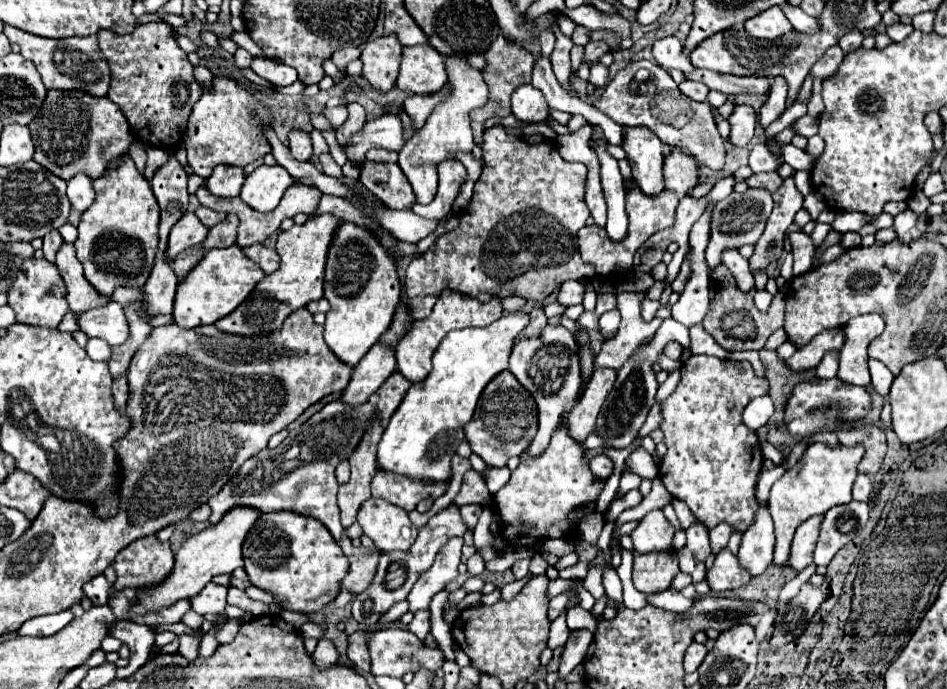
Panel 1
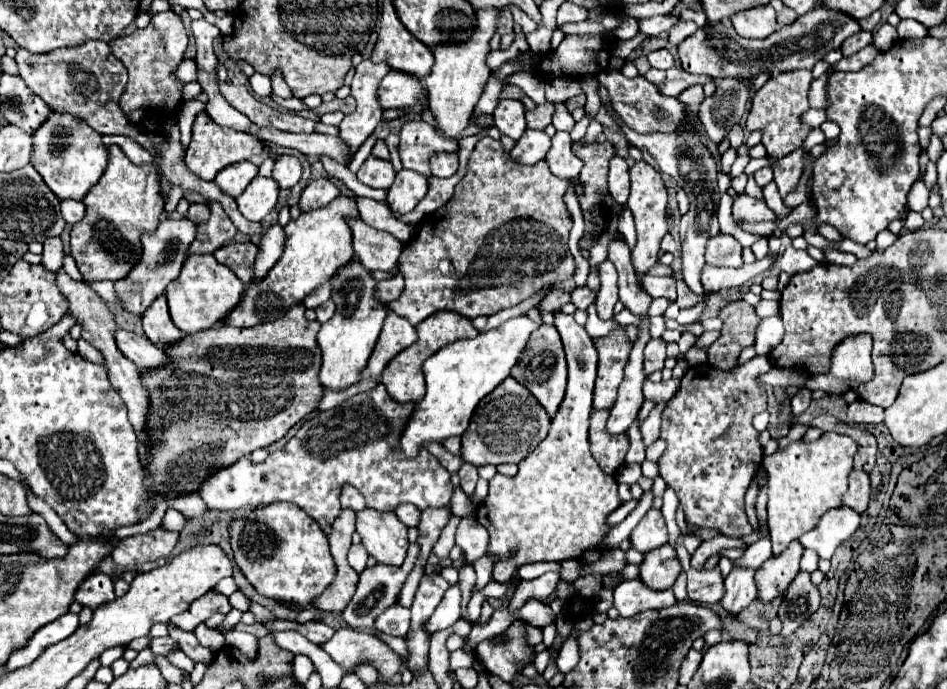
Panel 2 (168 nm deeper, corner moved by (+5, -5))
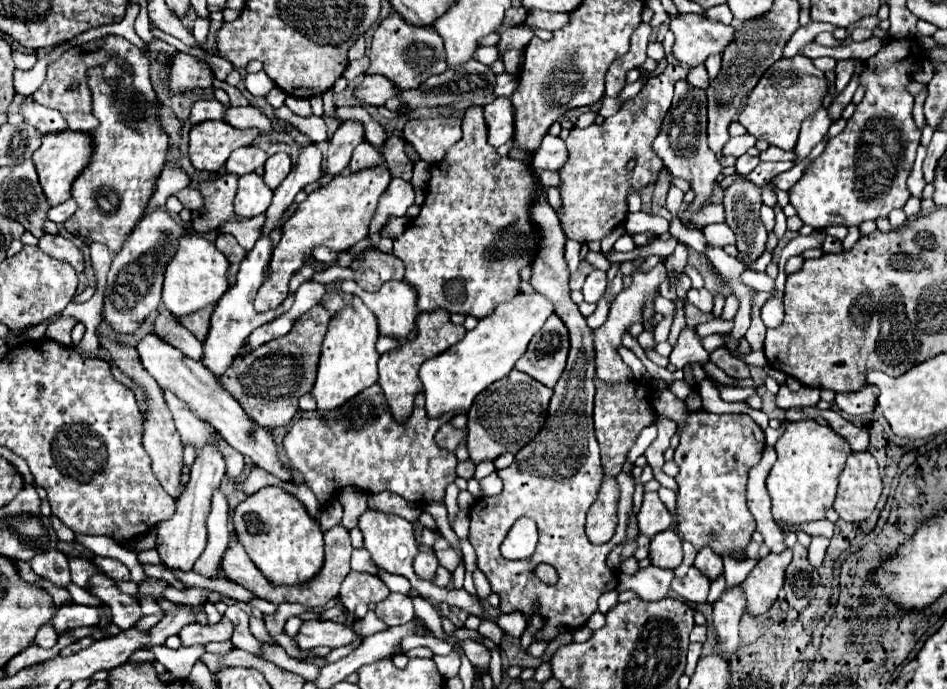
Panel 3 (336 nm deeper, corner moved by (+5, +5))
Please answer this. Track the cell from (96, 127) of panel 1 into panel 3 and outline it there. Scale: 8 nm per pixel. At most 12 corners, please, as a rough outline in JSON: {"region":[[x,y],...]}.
{"region":[[68,128],[42,136],[34,152],[52,206],[90,164],[88,132]]}

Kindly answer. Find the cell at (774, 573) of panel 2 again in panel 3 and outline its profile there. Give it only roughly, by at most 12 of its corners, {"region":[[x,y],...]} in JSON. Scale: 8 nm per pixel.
{"region":[[790,548],[770,552],[742,582],[750,614],[770,610]]}

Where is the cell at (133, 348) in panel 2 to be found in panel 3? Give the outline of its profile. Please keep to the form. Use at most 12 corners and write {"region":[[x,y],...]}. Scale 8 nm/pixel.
{"region":[[144,336],[144,368],[230,446],[290,480],[266,428],[196,360]]}

